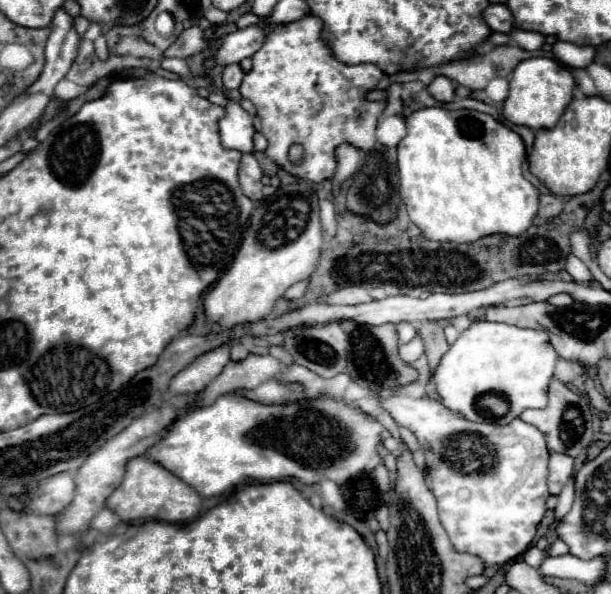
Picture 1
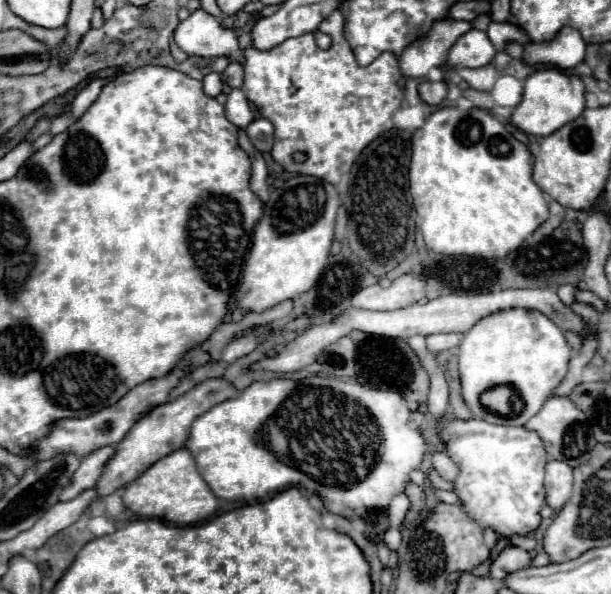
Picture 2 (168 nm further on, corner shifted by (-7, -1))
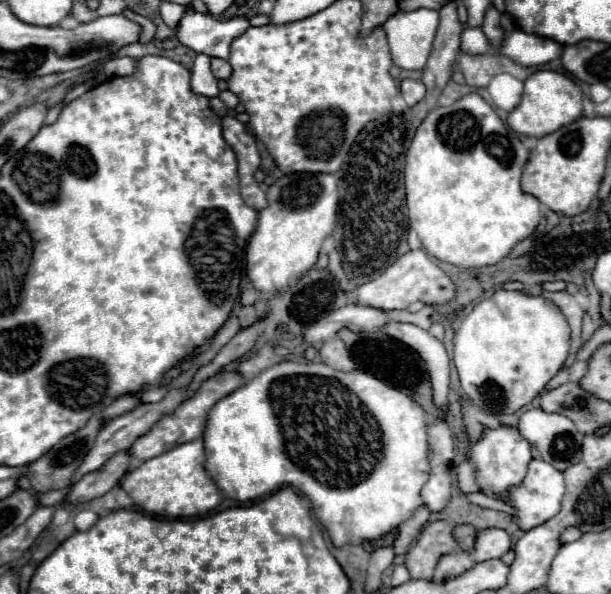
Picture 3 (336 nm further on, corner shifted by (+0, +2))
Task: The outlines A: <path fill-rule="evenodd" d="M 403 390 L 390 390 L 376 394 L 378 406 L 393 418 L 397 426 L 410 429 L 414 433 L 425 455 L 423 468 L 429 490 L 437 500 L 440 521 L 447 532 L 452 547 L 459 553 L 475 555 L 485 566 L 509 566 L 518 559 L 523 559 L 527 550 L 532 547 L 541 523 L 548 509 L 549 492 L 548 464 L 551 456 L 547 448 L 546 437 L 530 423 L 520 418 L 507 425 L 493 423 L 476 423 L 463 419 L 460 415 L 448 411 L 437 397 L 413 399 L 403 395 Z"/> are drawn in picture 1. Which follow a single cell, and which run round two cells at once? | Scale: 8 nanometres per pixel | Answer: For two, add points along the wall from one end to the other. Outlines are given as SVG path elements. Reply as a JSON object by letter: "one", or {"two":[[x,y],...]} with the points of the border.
{"A":"one"}

